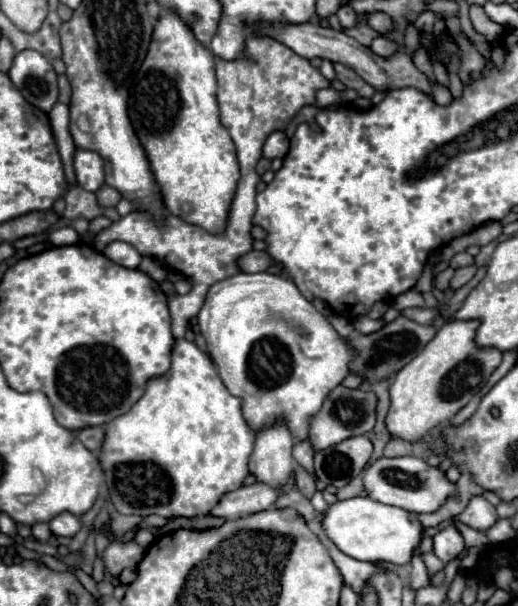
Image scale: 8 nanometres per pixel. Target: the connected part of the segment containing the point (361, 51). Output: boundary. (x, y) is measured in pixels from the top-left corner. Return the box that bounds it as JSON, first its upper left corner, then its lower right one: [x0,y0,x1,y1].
[257,24,431,94]

